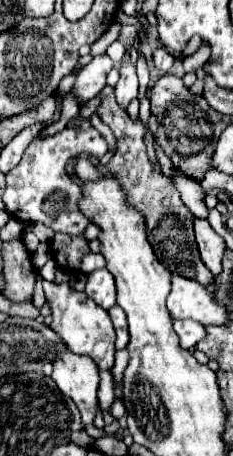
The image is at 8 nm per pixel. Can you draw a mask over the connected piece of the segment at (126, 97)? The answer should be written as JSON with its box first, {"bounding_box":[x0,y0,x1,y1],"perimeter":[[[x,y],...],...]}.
{"bounding_box":[115,55,139,109],"perimeter":[[[129,55],[123,57],[123,67],[119,71],[121,71],[121,79],[115,85],[115,99],[117,99],[119,107],[127,109],[129,103],[137,97],[137,87],[139,87],[137,73],[135,73],[135,65],[131,63]]]}

